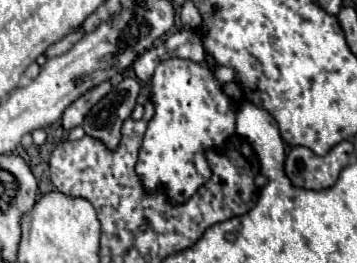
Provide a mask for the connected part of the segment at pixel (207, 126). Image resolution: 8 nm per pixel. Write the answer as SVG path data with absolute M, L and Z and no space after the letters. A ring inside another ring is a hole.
M170 59L156 67L152 79L152 101L156 113L148 123L140 147L136 173L142 177L142 185L148 191L166 185L168 197L182 203L210 179L206 149L222 149L226 137L236 133L234 109L228 95L222 91L222 83L212 75L212 71L188 59Z

